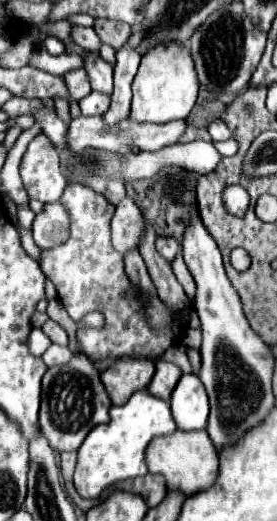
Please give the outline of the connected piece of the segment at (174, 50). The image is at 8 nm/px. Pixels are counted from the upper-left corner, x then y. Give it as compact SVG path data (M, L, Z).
M161 43L143 55L139 71L133 81L131 121L135 123L165 123L173 119L187 119L197 101L197 75L191 53L177 43Z

